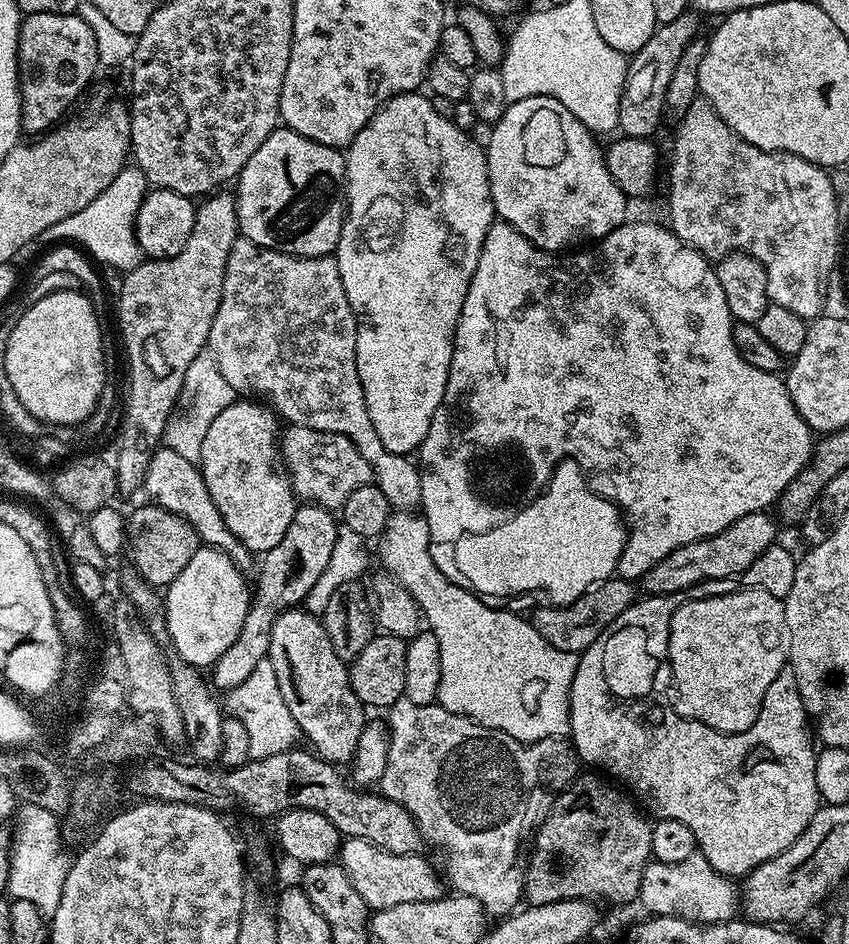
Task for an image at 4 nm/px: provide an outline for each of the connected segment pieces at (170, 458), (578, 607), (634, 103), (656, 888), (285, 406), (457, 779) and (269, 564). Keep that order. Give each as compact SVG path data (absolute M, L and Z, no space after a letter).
M160 446L152 453L150 466L144 475L143 491L148 492L149 501L186 518L200 535L201 545L222 549L242 570L248 570L252 560L254 564L253 553L246 546L242 546L242 542L238 542L234 534L230 534L230 526L226 526L222 514L218 514L218 506L214 506L214 498L210 498L210 490L206 490L206 482L199 467L182 458L175 450Z
M604 580L586 590L586 594L582 594L574 602L534 609L532 616L530 615L530 623L550 646L562 651L585 652L606 630L606 626L610 626L610 622L614 622L614 618L622 614L622 610L636 603L638 593L632 588L635 587L631 580Z
M695 11L683 12L674 22L659 25L656 33L642 46L642 50L631 53L628 62L628 73L622 90L622 98L618 106L618 128L625 136L647 140L655 137L660 128L660 116L665 115L666 86L670 86L670 78L674 78L674 70L678 66L678 58L682 58L682 50L697 39L701 17Z
M698 850L674 865L649 861L643 870L637 899L651 915L680 916L697 923L717 924L733 919L739 913L739 891L731 884Z
M237 238L230 250L230 258L226 262L226 278L222 282L222 302L218 302L218 314L214 314L214 326L210 326L208 348L212 350L214 358L217 360L222 377L230 382L230 386L237 394L255 393L257 397L263 398L271 405L281 421L288 420L284 422L289 425L301 424L310 426L314 430L348 436L350 442L354 442L354 446L358 446L358 450L366 458L366 462L370 462L374 483L382 490L382 494L386 494L393 509L416 510L421 507L421 469L413 461L412 465L408 456L394 454L394 450L386 450L382 438L378 438L378 430L374 430L374 422L370 422L370 410L366 410L366 398L362 394L362 382L358 378L358 366L356 365L356 315L352 313L352 307L346 298L346 290L342 290L342 274L338 274L338 262L335 255L315 256L314 258L291 256L285 252L263 248L249 240Z
M401 698L397 704L387 709L386 716L388 716L388 720L386 719L388 761L386 762L386 774L382 774L378 785L379 791L386 798L398 802L398 806L402 806L412 815L414 822L419 826L420 832L429 845L433 844L434 847L441 848L444 851L442 876L447 883L448 880L452 883L451 891L453 893L474 898L484 907L485 913L489 917L504 918L508 916L520 904L518 903L519 900L522 900L522 868L521 865L520 868L516 865L516 851L520 848L520 839L523 838L524 831L528 827L535 830L544 823L557 796L576 779L581 771L582 764L576 755L576 749L572 747L567 739L559 736L546 737L544 740L538 740L533 744L523 745L516 742L514 737L508 739L508 735L498 729L487 728L482 724L477 724L470 717L459 716L450 710L446 710L439 702L435 704L415 704Z
M301 503L297 507L294 518L290 518L290 526L286 529L282 542L278 542L278 546L274 546L274 550L263 553L261 560L264 561L260 564L260 577L257 578L256 588L254 584L254 591L250 596L246 622L242 622L242 630L238 630L238 638L234 638L234 646L230 646L230 650L226 650L226 654L222 654L222 658L218 658L211 669L212 678L210 676L210 680L217 689L220 687L224 688L223 690L231 690L243 682L252 673L254 666L258 666L258 662L266 659L270 646L270 630L277 618L289 608L303 605L307 601L308 595L314 588L314 582L318 582L318 578L322 578L322 570L326 570L326 566L330 566L330 554L334 554L338 520L337 517L335 520L332 516L335 515L320 504Z

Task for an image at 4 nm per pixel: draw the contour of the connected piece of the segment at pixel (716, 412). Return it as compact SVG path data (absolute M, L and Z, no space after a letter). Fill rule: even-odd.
M497 218L492 221L490 230L486 230L486 238L482 242L482 250L478 254L478 270L474 270L470 290L466 290L466 302L462 302L462 314L458 318L458 326L456 327L446 390L444 391L442 402L430 422L430 430L426 430L426 438L420 443L418 460L428 460L428 464L432 464L432 472L440 472L440 460L444 460L444 456L440 456L440 452L456 452L456 448L440 448L440 444L444 444L444 440L456 440L456 444L460 444L460 472L464 472L464 460L468 460L468 452L492 452L492 448L508 448L508 444L516 444L516 448L524 448L524 452L528 452L528 456L540 456L540 452L536 452L536 440L540 440L540 448L544 448L544 440L548 440L548 452L552 452L552 456L558 456L561 460L571 458L580 461L580 469L583 470L585 476L590 478L592 487L597 489L601 496L605 496L606 499L612 501L617 508L622 510L622 515L629 531L628 539L632 542L632 552L628 552L628 560L632 560L632 556L636 556L636 572L639 572L643 577L650 571L648 564L654 567L658 562L662 562L662 558L666 558L666 554L674 554L674 550L678 550L678 546L686 546L690 542L710 538L714 534L726 530L726 526L730 526L738 518L746 518L746 514L771 509L771 504L773 507L779 501L780 495L786 490L786 486L790 486L790 482L794 482L794 478L798 478L801 470L807 468L813 459L814 433L802 418L802 414L798 414L798 410L788 393L787 383L777 373L758 370L758 366L746 362L742 358L742 354L738 354L732 337L733 323L730 310L726 306L726 294L722 294L722 286L718 282L715 267L701 252L694 250L689 244L679 240L672 233L671 227L664 225L663 228L660 224L647 224L644 220L638 221L637 224L625 222L619 224L610 234L606 234L601 240L595 241L595 243L585 247L583 250L572 250L567 254L557 254L534 246L534 242L530 242L525 236L518 234L518 230L514 230L514 226L510 226L506 221ZM522 426L539 426L539 431L548 432L548 436L536 436L536 432L521 430Z

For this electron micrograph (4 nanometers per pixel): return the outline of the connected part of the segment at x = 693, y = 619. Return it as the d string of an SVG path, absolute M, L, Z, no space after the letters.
M745 587L742 590L734 592L726 592L716 596L708 596L706 598L692 598L680 604L678 610L675 611L674 617L671 618L670 638L668 639L668 660L671 662L672 672L672 688L678 696L678 700L673 703L673 708L680 717L687 720L698 721L699 724L710 726L719 732L730 733L744 733L757 720L757 716L761 710L763 698L766 696L766 691L769 690L770 684L774 682L774 678L778 676L781 670L787 665L789 661L789 644L790 634L789 626L786 625L785 608L783 599L769 591L761 588Z

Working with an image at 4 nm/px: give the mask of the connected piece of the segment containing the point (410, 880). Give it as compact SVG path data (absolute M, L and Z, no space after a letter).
M347 837L341 843L338 862L346 870L354 890L362 896L369 909L379 910L390 906L402 906L402 902L430 902L442 895L442 876L423 860L420 854L394 854L385 848L366 842L366 838Z

